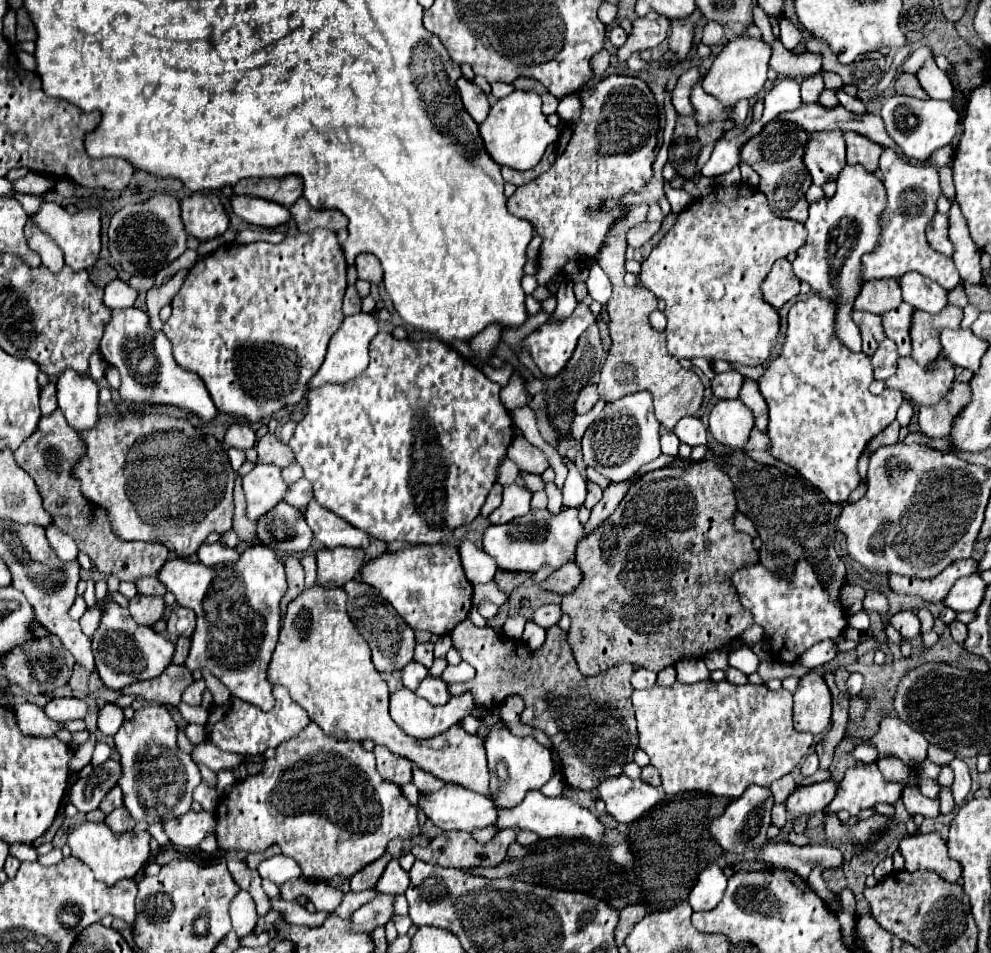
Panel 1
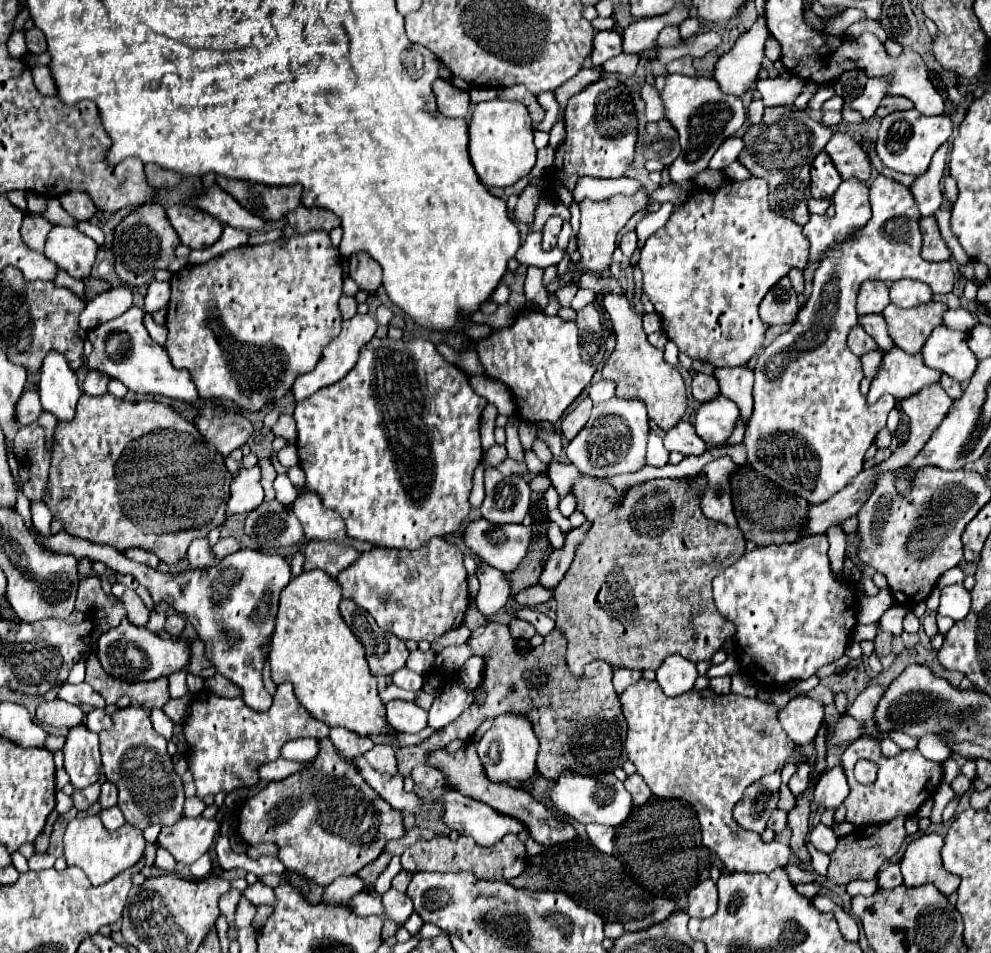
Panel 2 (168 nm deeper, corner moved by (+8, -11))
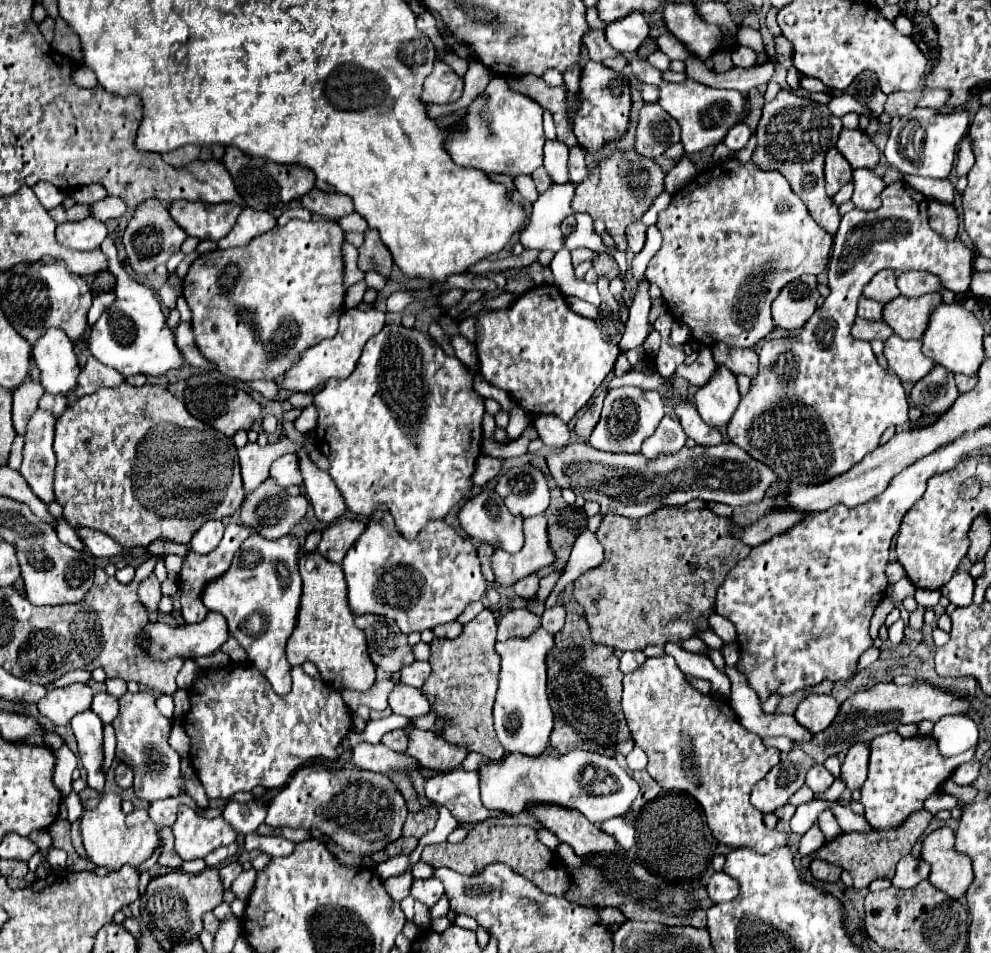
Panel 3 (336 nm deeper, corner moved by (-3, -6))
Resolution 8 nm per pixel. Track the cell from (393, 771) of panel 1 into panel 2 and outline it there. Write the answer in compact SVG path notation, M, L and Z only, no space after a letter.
M375 744L369 752L363 756L377 772L383 774L395 774L397 772L397 762L395 762L395 750L389 744Z

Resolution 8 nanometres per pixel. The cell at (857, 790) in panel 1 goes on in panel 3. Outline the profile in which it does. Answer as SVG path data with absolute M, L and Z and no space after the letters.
M896 731L880 735L872 743L868 779L862 785L864 815L874 829L892 829L906 821L906 817L924 807L924 801L940 789L956 765L974 759L974 749L954 757L942 757L932 735L904 739Z

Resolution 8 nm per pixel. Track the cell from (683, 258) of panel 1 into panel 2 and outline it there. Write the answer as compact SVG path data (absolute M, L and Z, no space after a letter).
M725 180L725 184L713 192L695 188L687 202L673 210L667 224L647 238L641 250L639 268L643 272L643 294L653 302L667 338L677 344L679 352L693 360L711 362L715 368L745 366L763 346L767 330L757 314L759 302L777 280L787 276L789 268L803 270L807 266L807 244L799 224L771 212L765 180Z

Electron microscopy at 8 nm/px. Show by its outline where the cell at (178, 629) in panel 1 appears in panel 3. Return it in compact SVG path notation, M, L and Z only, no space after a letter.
M228 523L226 525L226 531L224 531L224 537L222 541L218 543L218 547L206 555L198 555L194 551L188 551L188 555L184 557L184 563L182 563L182 571L178 575L178 581L180 581L180 601L182 601L182 617L186 623L196 623L196 621L202 621L206 615L208 615L208 609L206 605L202 603L202 591L204 591L204 585L208 581L214 581L218 577L222 577L228 569L230 569L230 563L234 559L234 553L240 549L240 545L252 535L250 527L246 525L240 525L240 523Z

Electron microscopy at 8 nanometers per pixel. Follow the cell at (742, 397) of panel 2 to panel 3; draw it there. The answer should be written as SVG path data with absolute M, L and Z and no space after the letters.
M716 343L712 347L714 361L726 365L734 375L748 375L754 377L758 373L758 355L754 349L736 349L726 347L724 343Z

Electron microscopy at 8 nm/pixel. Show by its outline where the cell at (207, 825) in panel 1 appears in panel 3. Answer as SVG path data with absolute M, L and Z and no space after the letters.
M182 805L178 809L178 819L172 825L176 839L176 853L184 859L202 859L220 845L230 845L236 841L238 831L224 821L224 817L206 819L194 813L194 809Z

